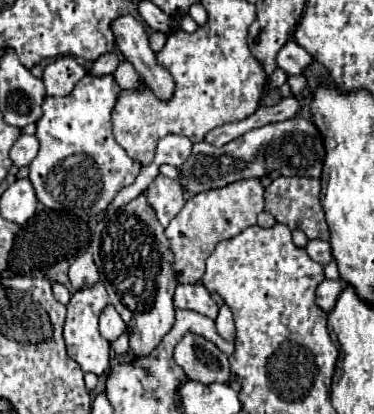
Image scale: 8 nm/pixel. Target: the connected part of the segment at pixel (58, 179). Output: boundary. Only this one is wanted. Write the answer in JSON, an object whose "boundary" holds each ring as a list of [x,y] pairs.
{"boundary":[[[86,73],[66,97],[46,97],[42,117],[36,121],[40,151],[30,163],[30,183],[40,203],[48,209],[68,211],[82,219],[102,213],[122,187],[128,187],[140,173],[140,163],[132,161],[112,135],[110,113],[118,97],[118,83],[112,75]]]}

